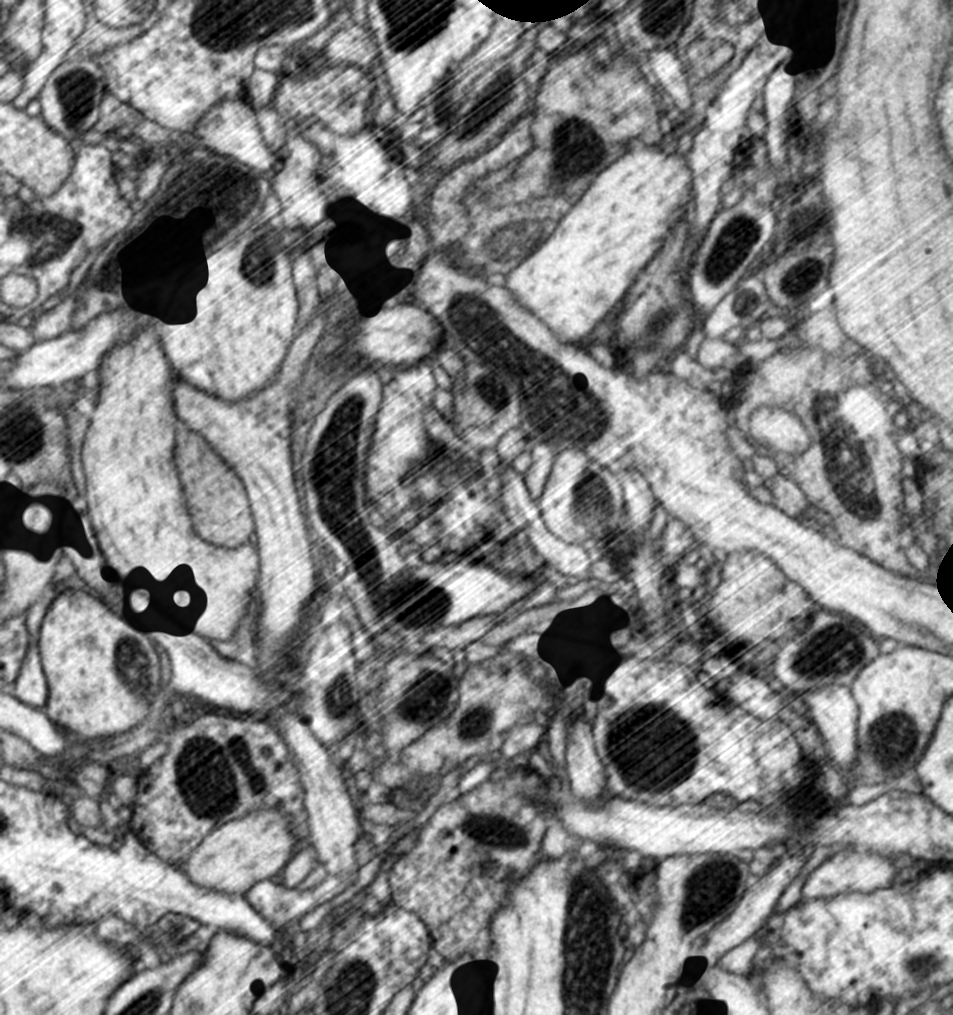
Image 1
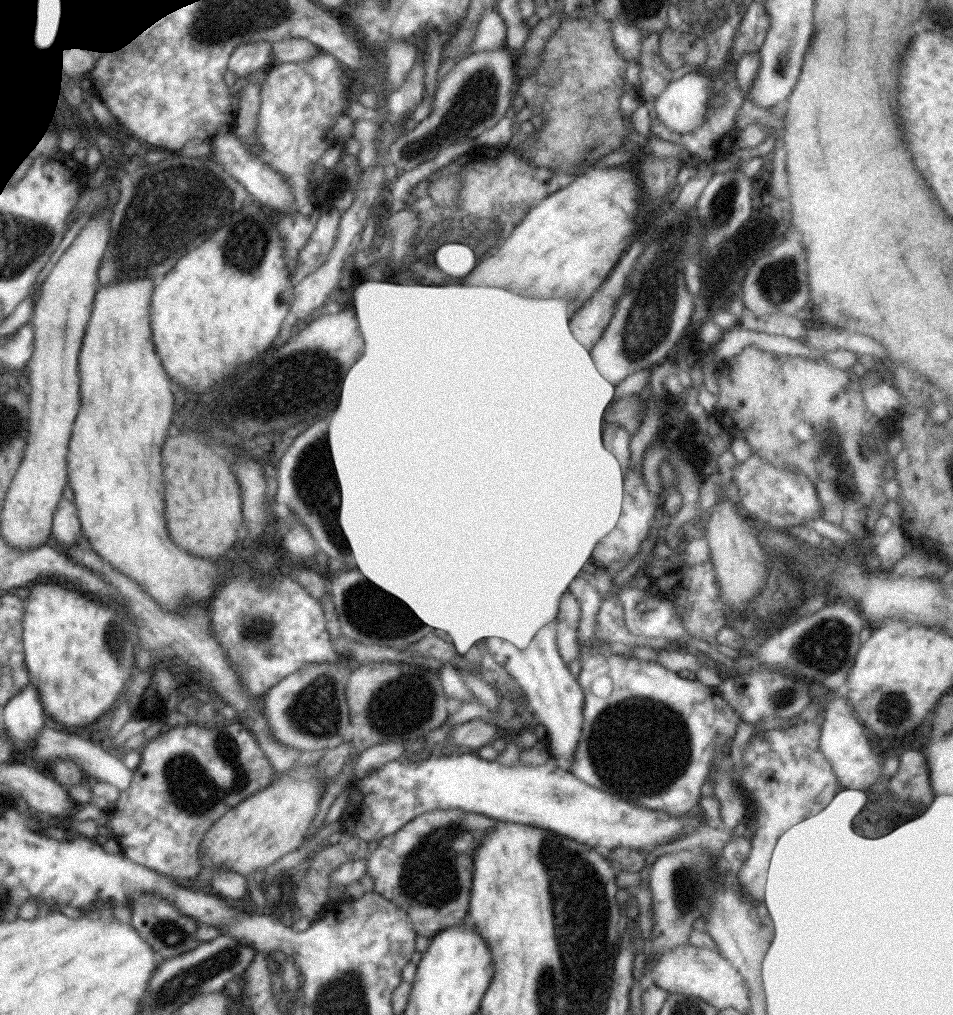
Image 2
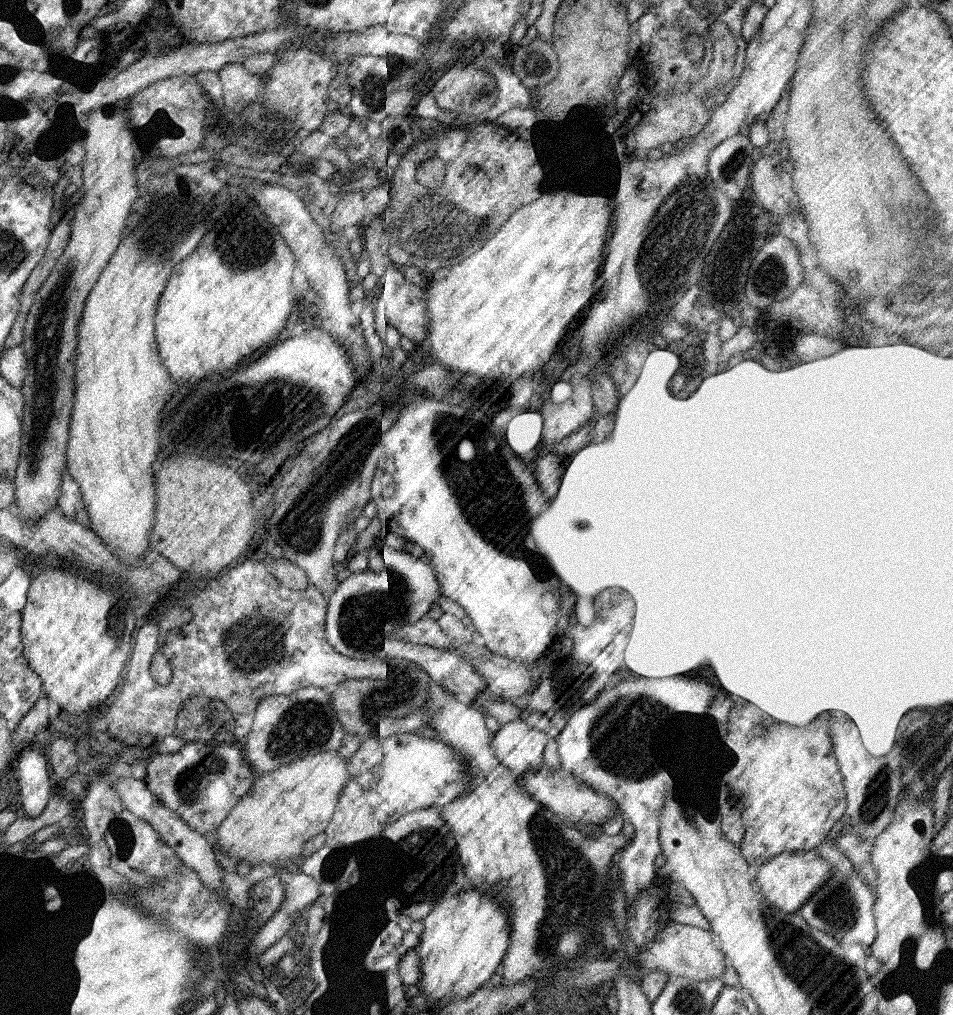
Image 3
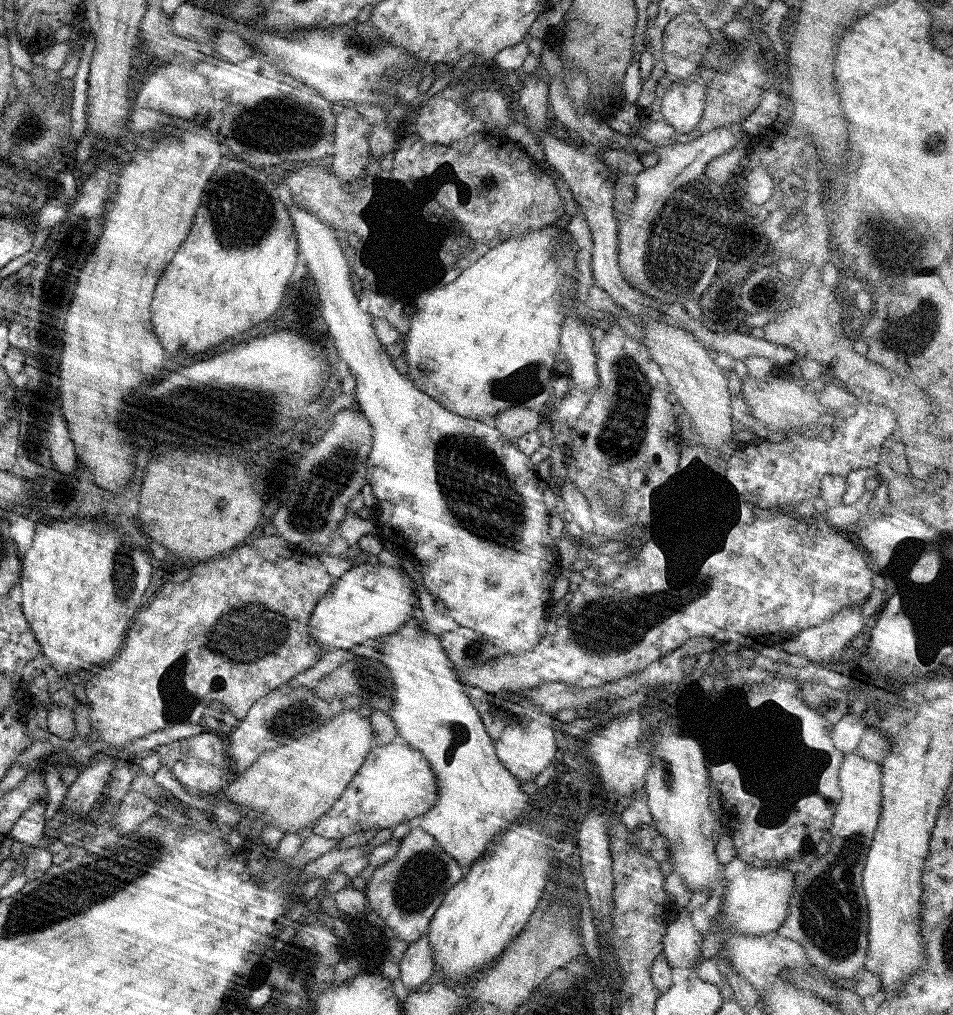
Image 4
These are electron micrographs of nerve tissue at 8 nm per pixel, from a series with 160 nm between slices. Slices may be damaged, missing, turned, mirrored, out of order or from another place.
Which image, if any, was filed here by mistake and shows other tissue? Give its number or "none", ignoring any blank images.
none

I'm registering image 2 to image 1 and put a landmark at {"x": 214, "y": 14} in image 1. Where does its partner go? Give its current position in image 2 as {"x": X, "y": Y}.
{"x": 189, "y": 18}

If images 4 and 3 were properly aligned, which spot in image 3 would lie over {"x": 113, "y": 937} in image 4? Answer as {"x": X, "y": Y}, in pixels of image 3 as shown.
{"x": 113, "y": 949}

